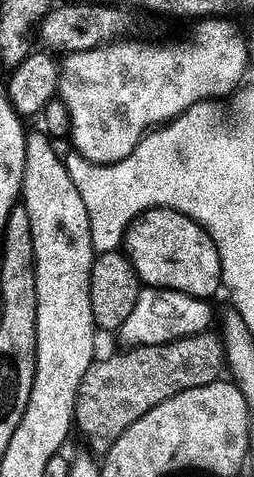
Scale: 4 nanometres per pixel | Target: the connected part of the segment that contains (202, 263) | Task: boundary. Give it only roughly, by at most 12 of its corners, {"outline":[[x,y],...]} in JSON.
{"outline":[[170,208],[127,229],[148,288],[208,302],[221,258],[197,222]]}

